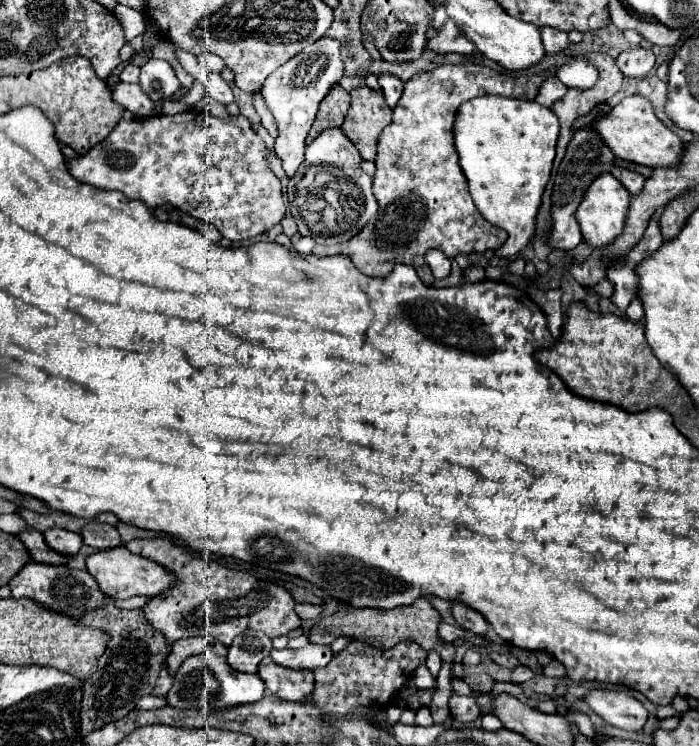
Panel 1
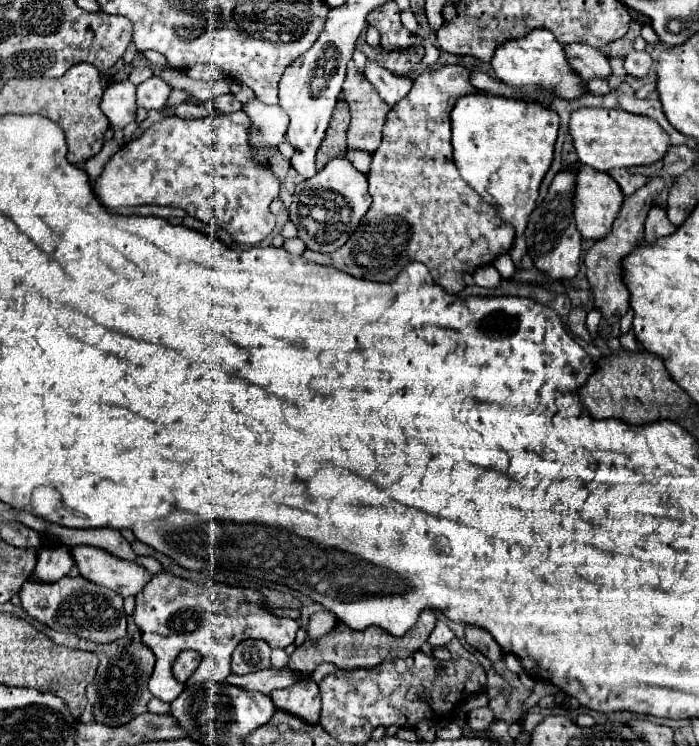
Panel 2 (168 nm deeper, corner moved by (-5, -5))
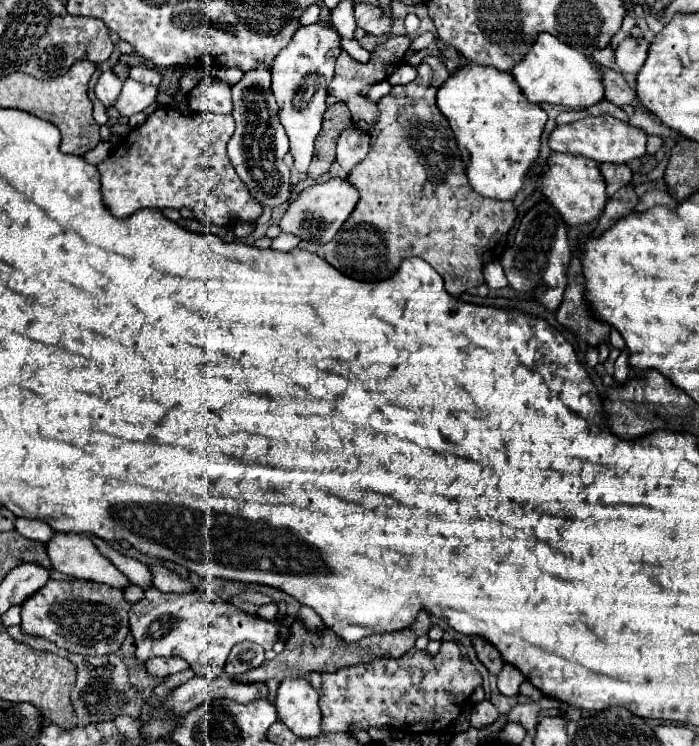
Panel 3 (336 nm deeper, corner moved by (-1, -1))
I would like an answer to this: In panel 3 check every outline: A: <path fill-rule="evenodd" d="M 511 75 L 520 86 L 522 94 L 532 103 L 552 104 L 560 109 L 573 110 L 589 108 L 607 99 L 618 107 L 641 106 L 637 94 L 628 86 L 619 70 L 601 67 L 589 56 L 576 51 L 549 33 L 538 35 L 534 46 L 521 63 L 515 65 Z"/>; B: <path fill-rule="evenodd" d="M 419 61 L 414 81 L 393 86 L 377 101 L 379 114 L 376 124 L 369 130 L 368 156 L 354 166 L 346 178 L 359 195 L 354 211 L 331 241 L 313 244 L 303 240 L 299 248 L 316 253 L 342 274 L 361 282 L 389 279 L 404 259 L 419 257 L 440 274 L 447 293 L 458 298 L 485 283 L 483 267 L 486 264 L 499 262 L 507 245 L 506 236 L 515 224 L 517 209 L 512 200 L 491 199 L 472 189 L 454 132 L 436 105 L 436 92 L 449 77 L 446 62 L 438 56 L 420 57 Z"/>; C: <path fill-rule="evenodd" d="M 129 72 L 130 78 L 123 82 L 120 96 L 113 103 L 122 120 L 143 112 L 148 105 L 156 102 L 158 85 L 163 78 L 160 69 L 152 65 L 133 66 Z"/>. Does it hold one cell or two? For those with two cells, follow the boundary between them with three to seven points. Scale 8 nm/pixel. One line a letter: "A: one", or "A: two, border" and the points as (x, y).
A: two, border (602, 67), (602, 82), (606, 98)
B: one
C: two, border (130, 78), (144, 84), (157, 88)

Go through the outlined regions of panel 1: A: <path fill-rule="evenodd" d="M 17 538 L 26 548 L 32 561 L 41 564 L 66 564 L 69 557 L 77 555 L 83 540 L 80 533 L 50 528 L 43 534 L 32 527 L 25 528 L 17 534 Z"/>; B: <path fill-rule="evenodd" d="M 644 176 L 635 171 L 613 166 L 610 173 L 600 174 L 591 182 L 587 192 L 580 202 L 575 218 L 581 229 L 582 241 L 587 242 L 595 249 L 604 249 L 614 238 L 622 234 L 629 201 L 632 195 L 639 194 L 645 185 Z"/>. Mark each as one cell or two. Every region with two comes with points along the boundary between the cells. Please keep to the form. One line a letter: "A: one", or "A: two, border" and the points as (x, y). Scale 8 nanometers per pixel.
A: two, border (44, 534), (44, 542), (49, 547), (68, 557)
B: two, border (609, 173), (621, 184), (632, 194)

